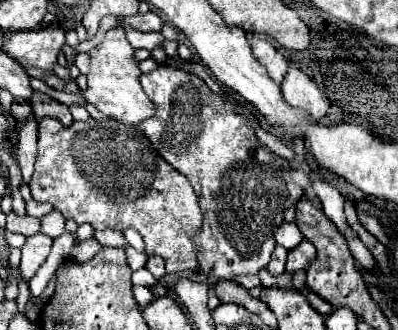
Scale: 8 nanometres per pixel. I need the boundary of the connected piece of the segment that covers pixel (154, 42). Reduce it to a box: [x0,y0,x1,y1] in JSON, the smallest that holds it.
[124,25,164,51]

